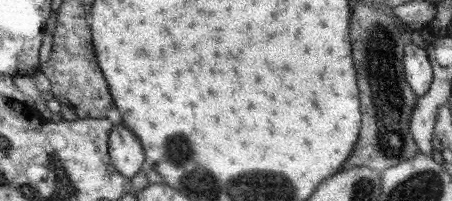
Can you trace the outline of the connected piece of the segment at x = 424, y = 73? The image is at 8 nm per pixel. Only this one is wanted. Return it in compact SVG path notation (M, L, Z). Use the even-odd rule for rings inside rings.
M409 40L409 44L404 48L405 78L416 95L425 96L433 80L432 66L426 49L421 49Z

